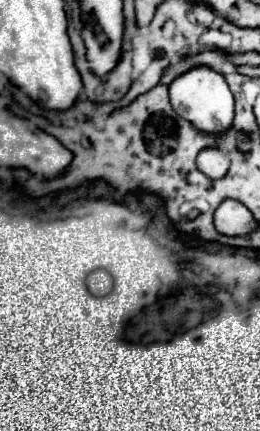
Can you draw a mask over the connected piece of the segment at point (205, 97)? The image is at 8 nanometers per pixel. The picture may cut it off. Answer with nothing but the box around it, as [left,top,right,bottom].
[168,66,234,132]

